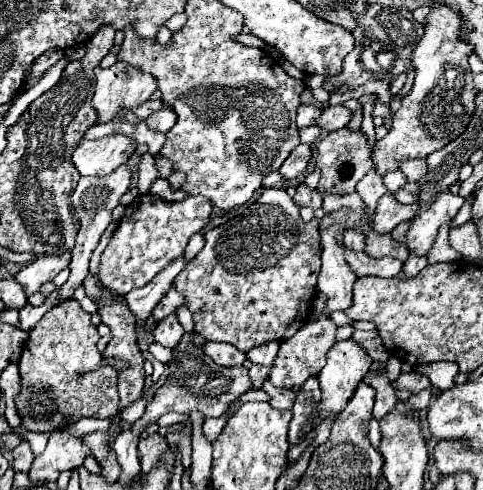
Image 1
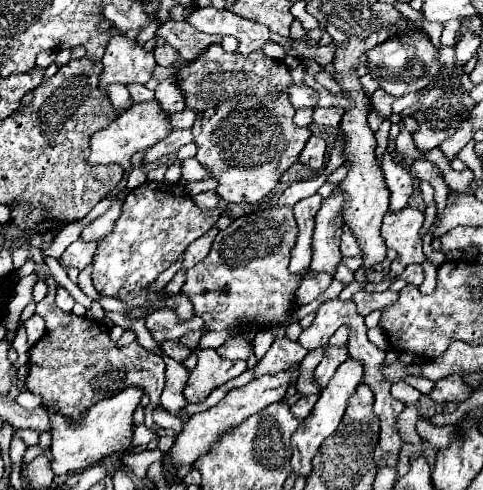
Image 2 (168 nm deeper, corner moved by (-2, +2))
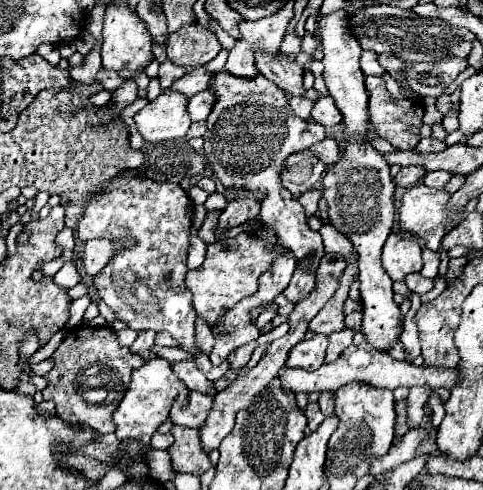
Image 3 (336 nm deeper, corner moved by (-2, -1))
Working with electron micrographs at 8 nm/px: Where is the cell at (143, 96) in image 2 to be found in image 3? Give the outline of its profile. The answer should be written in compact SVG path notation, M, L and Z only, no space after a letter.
M101 68L95 74L95 80L101 82L103 88L107 88L107 90L117 90L125 82L125 78L121 78L117 72L111 72L111 70L105 70L105 68Z

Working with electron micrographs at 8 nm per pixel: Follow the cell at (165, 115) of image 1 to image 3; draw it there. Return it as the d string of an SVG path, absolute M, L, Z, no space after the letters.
M199 66L199 68L193 68L189 70L183 78L179 78L171 90L177 90L177 92L183 92L185 96L193 96L201 90L205 90L209 84L211 84L211 76L215 76L215 72L209 72L207 68Z

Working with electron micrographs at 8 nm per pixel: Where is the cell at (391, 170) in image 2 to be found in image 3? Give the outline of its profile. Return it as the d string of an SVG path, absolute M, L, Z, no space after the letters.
M405 166L405 168L401 168L399 174L395 176L395 184L403 186L403 188L411 188L411 186L415 186L417 182L421 182L425 174L427 174L427 170L421 168L421 166Z

